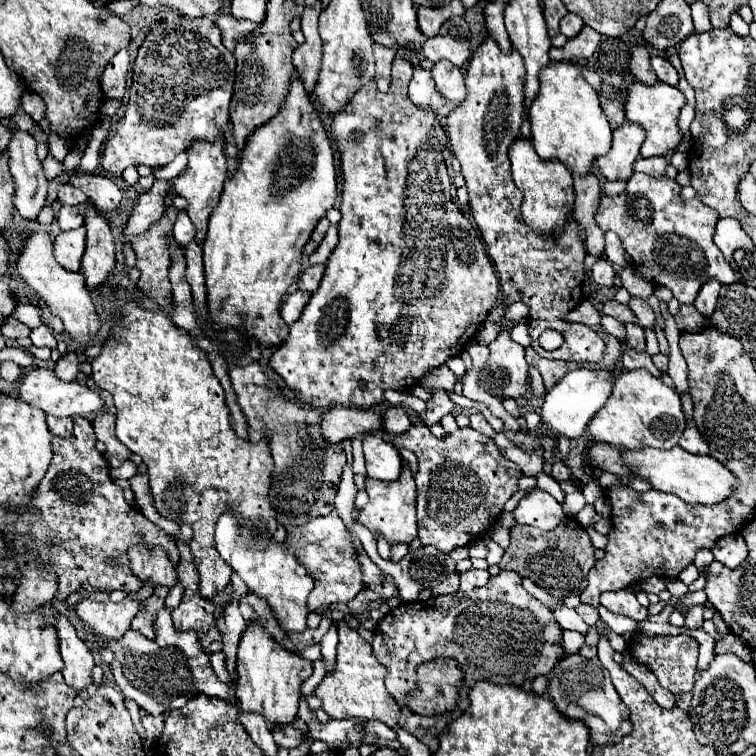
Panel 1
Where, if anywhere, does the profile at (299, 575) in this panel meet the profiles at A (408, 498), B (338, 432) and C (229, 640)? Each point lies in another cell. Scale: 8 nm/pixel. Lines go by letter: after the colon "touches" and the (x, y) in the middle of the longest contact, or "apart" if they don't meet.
A: apart
B: apart
C: touches (241, 580)

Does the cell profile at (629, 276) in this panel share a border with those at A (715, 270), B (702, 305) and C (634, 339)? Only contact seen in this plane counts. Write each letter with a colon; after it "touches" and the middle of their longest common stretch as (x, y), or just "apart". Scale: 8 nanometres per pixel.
A: touches (642, 275)
B: apart
C: apart

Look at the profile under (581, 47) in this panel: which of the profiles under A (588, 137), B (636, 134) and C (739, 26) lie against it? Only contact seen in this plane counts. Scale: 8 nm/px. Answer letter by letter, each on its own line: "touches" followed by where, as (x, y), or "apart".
A: touches (559, 60)
B: apart
C: apart

